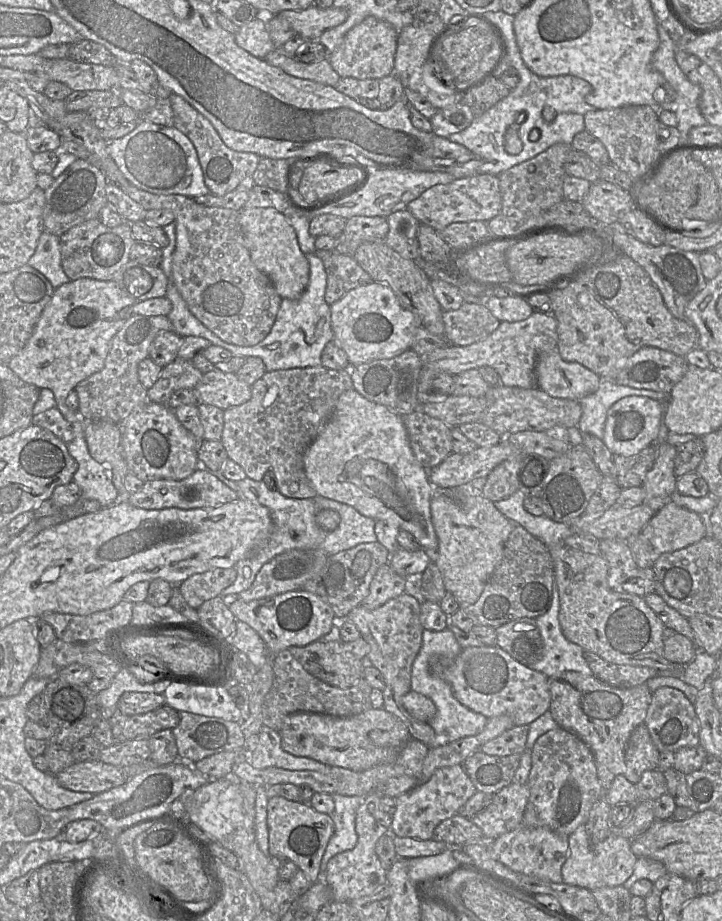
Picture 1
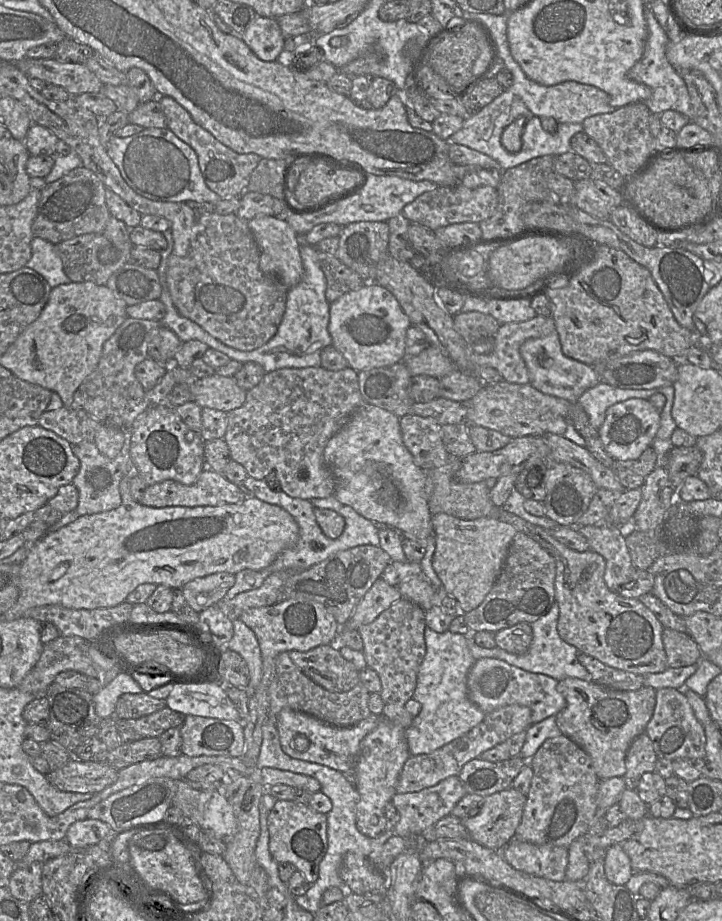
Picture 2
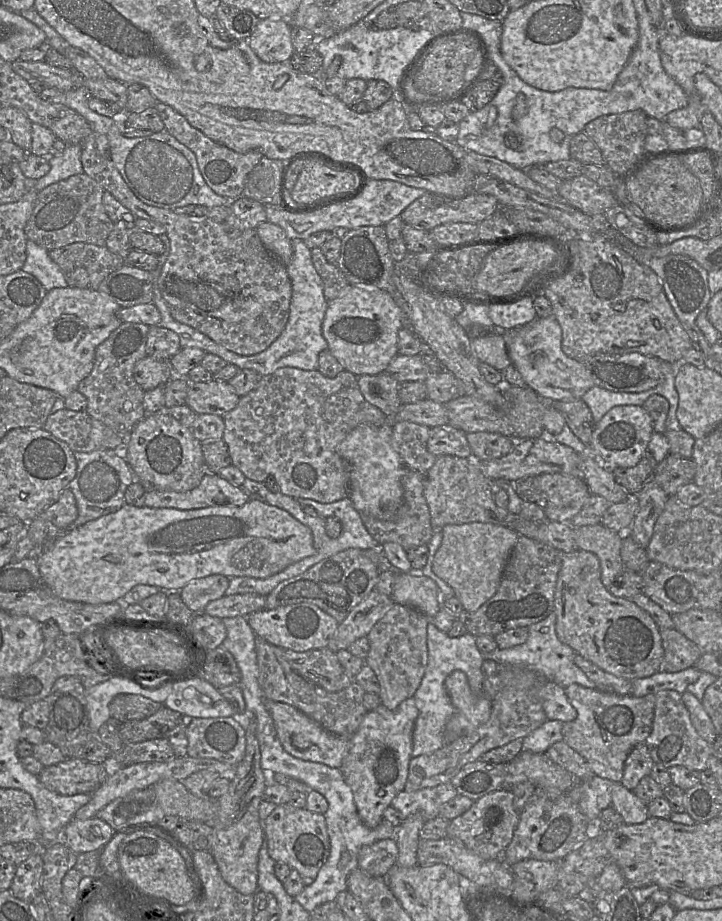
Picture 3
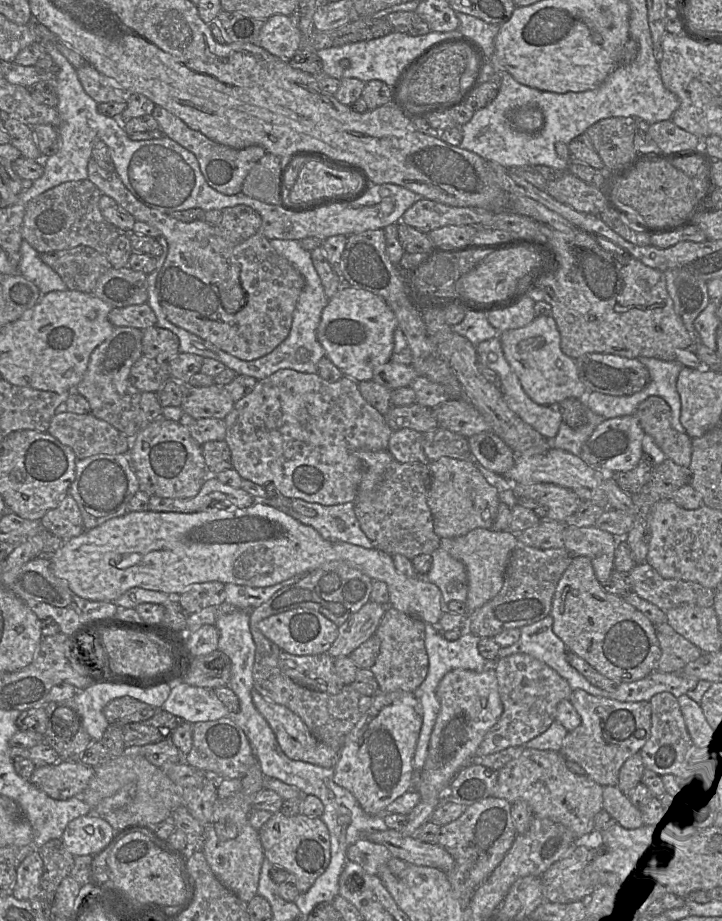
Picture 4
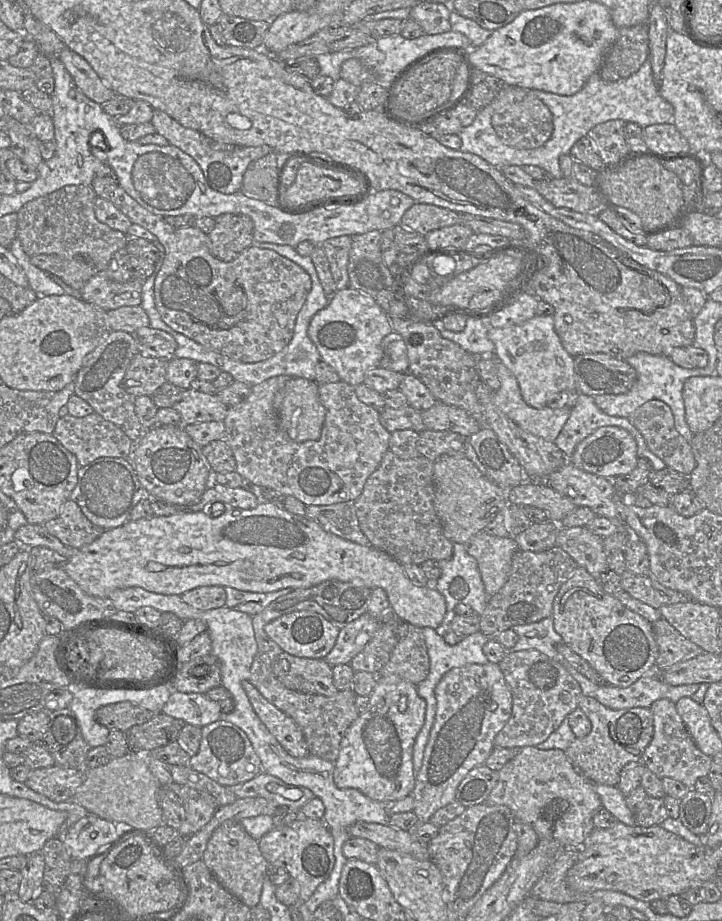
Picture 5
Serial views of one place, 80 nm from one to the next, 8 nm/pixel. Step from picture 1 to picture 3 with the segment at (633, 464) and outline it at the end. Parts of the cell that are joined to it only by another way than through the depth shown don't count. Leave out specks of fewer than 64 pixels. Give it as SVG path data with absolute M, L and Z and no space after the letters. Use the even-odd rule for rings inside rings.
M646 450L635 466L616 467L612 470L612 473L616 482L628 493L638 495L643 485L652 477L657 465L652 453Z

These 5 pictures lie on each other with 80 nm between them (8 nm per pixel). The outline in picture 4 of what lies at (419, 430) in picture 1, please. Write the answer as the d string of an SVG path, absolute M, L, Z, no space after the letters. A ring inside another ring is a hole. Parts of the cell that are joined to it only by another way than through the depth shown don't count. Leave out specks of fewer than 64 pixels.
M403 428L393 431L389 443L388 451L394 460L401 463L425 463L430 464L424 449L424 433L410 428Z

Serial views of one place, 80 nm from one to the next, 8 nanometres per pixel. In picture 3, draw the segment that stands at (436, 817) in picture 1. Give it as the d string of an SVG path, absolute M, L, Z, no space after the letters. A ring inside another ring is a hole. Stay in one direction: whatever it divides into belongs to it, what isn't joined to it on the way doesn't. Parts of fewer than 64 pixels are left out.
M451 782L414 792L401 791L391 801L402 820L419 813L425 821L438 816L441 807L458 795Z

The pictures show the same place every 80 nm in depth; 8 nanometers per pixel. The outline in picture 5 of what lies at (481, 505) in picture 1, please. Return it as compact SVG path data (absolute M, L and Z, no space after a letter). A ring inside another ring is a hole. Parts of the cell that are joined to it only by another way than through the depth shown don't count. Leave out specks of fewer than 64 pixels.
M480 531L466 544L466 550L478 563L486 593L491 597L494 596L507 582L512 558L519 550L514 537L498 537Z

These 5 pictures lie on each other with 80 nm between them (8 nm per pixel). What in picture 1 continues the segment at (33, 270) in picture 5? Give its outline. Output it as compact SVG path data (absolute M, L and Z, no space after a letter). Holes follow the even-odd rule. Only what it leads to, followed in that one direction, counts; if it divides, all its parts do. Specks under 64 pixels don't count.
M43 231L27 265L39 271L54 289L71 281L61 266L59 237Z

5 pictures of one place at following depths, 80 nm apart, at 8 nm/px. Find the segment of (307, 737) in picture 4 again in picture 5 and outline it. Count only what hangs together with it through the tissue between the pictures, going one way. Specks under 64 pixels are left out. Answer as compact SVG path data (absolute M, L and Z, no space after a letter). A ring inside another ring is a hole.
M244 680L242 687L253 710L282 748L293 757L309 755L303 734L293 719L264 698L249 680Z

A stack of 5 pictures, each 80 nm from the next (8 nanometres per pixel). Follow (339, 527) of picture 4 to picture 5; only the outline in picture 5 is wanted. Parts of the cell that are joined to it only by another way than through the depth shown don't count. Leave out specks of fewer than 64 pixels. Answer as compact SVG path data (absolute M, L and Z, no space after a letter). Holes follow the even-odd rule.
M354 501L306 506L305 517L315 520L326 532L363 546L371 546L359 527Z

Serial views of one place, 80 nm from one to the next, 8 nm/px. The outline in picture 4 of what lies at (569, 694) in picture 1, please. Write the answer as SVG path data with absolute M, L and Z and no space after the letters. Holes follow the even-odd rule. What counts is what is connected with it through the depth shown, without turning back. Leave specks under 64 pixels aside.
M575 689L570 702L581 716L581 724L569 731L562 742L561 754L567 761L579 764L586 775L601 786L618 785L624 762L641 751L651 735L651 703L649 701L620 702L598 697Z

